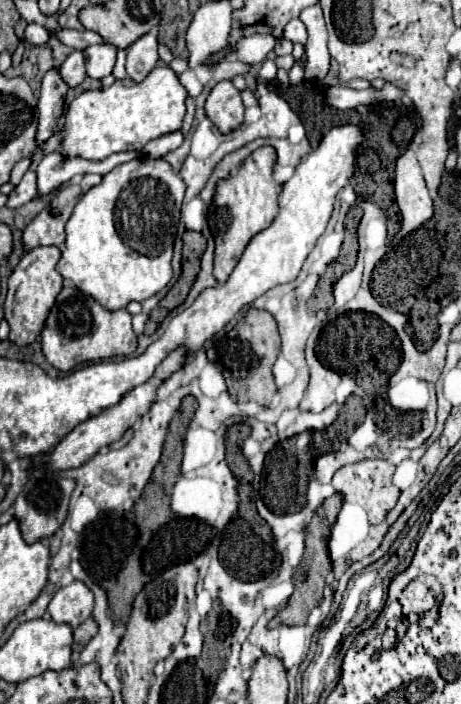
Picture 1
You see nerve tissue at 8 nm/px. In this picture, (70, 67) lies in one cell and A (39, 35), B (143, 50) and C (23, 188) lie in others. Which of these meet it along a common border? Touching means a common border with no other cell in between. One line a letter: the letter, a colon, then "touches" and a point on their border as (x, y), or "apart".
A: apart
B: apart
C: apart

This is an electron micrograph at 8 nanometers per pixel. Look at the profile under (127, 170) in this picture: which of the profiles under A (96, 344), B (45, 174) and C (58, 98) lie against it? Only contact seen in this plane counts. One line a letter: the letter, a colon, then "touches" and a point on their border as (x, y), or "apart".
A: touches (96, 299)
B: touches (121, 163)
C: apart

